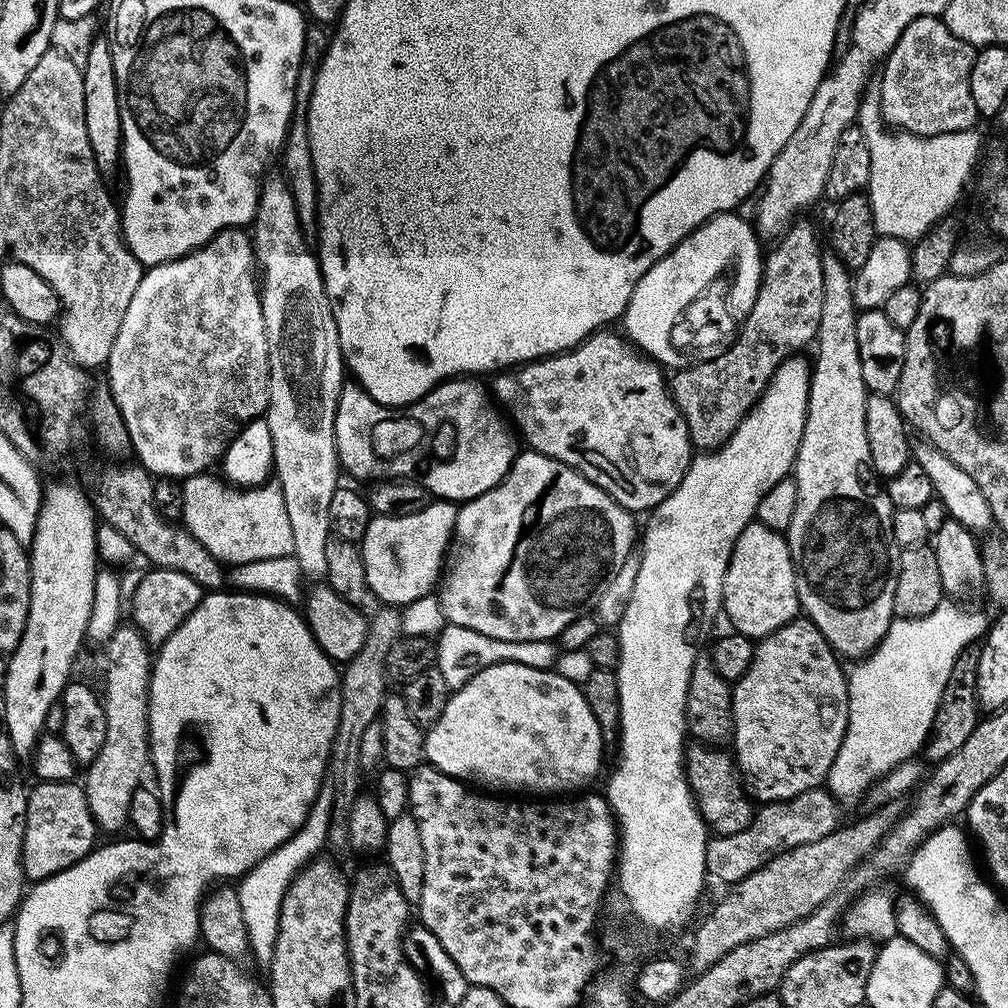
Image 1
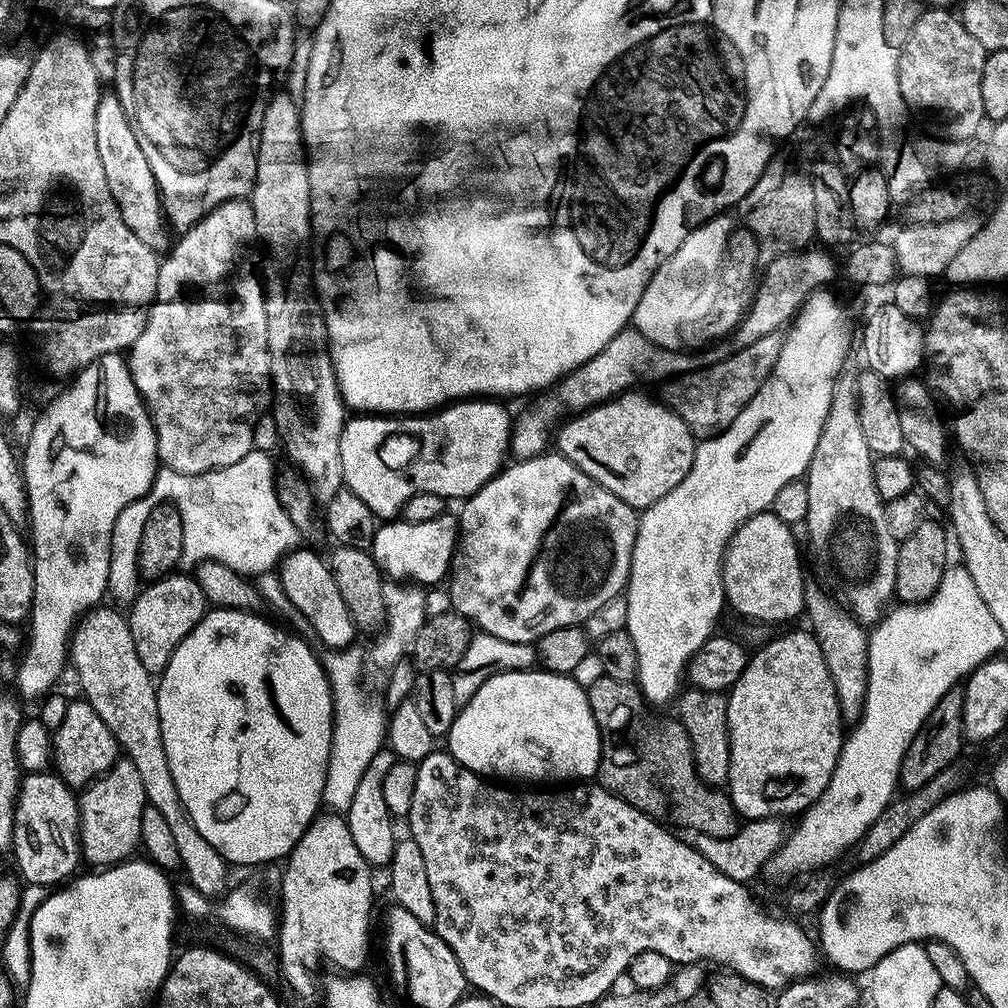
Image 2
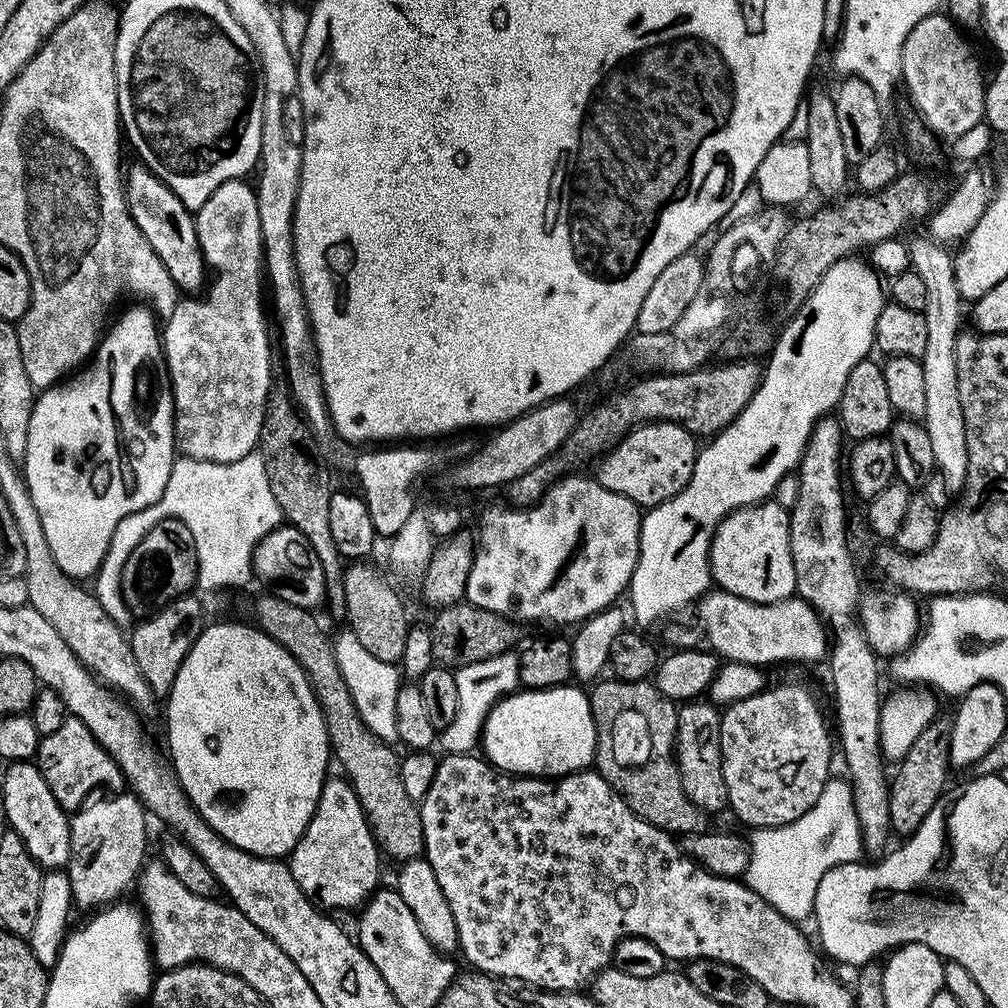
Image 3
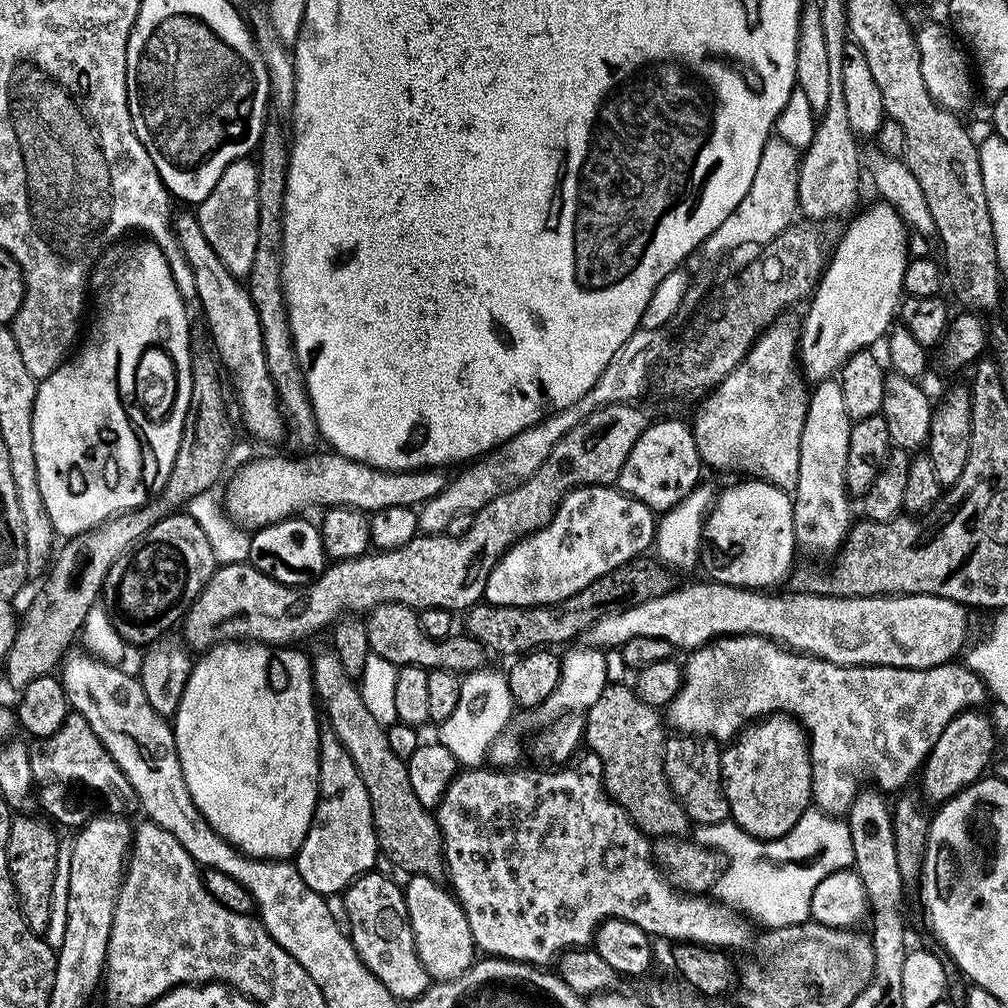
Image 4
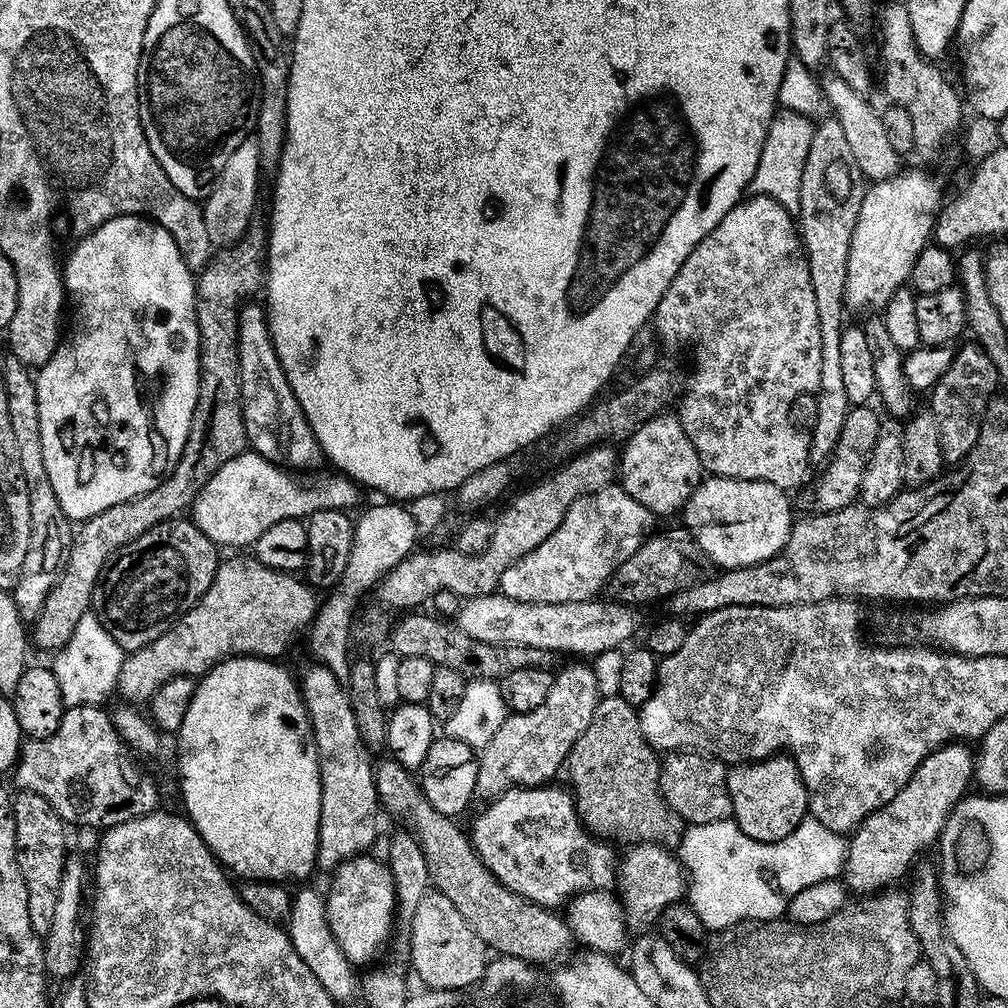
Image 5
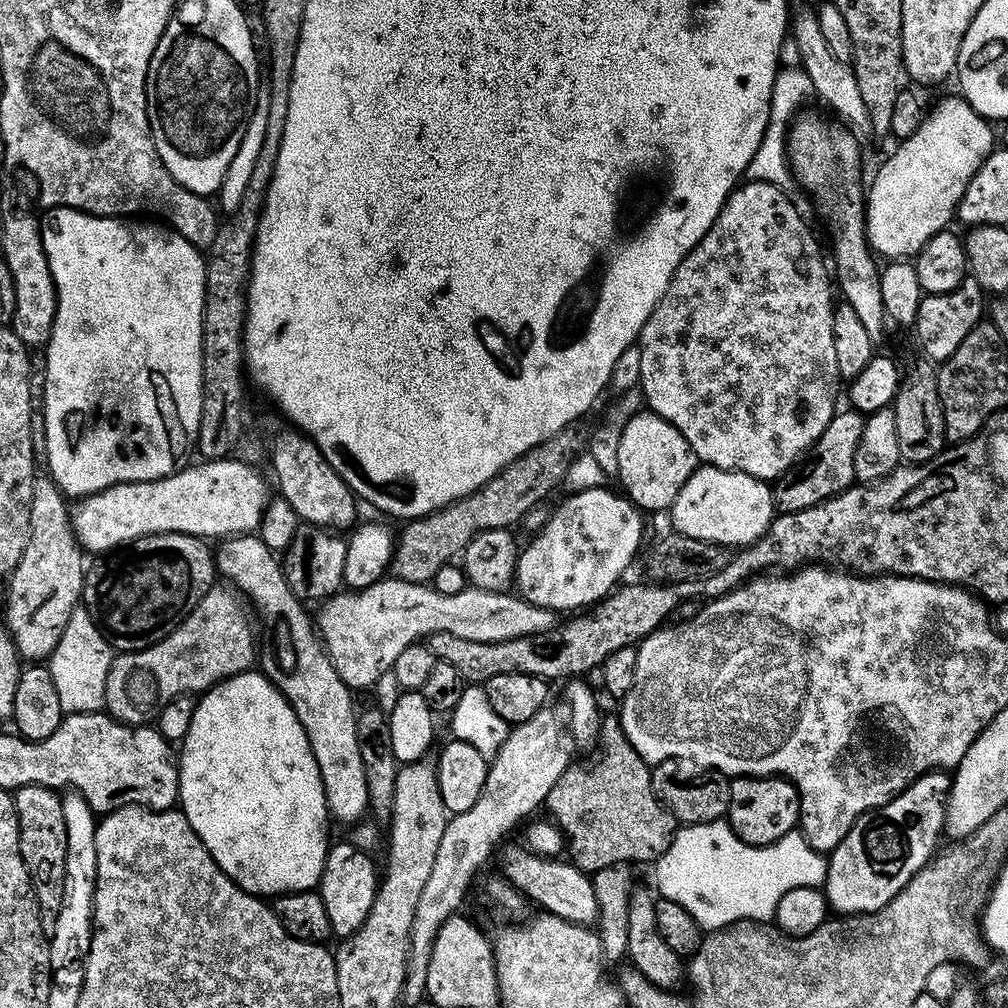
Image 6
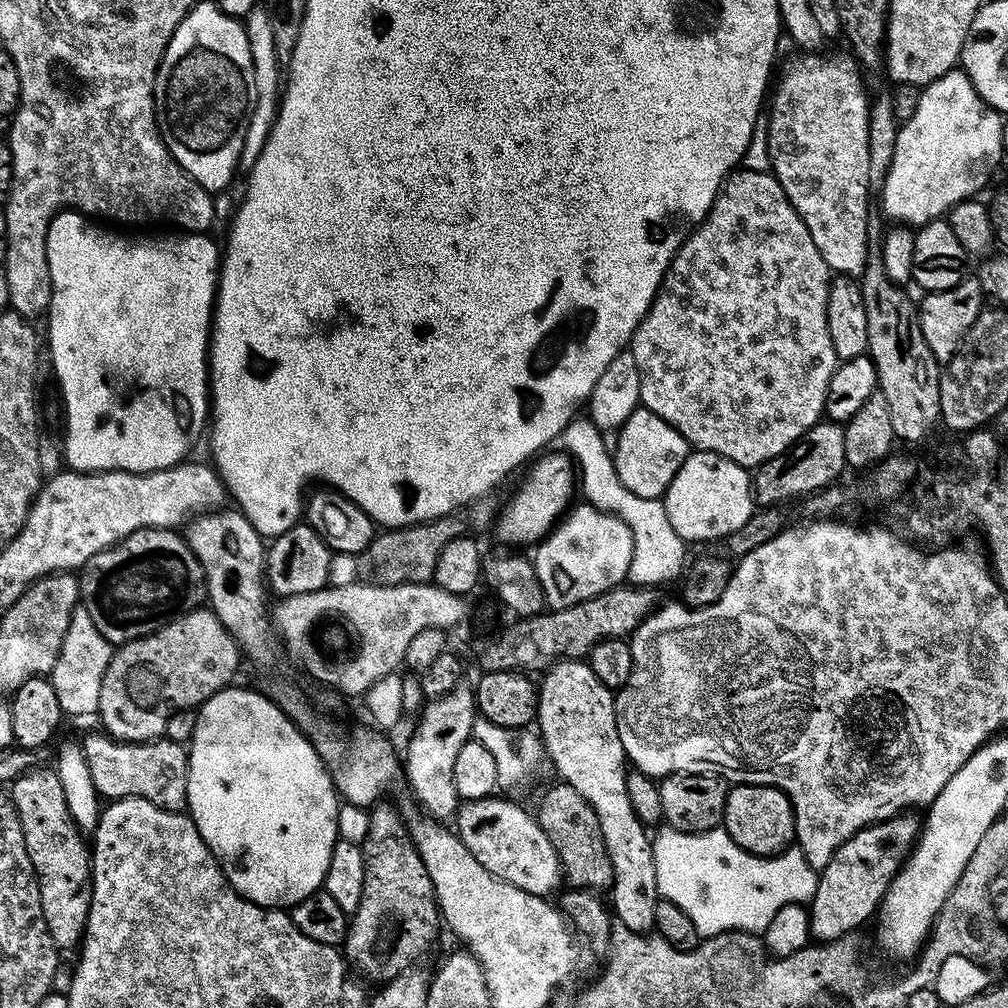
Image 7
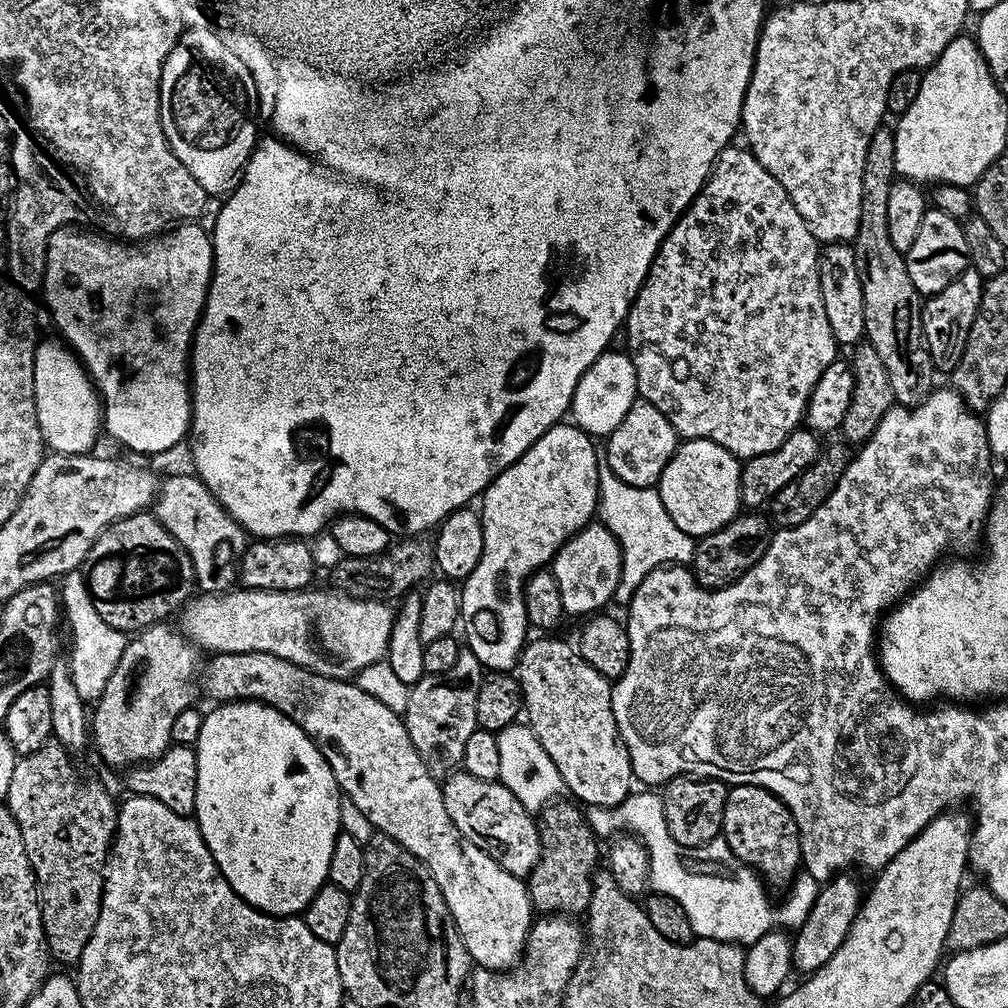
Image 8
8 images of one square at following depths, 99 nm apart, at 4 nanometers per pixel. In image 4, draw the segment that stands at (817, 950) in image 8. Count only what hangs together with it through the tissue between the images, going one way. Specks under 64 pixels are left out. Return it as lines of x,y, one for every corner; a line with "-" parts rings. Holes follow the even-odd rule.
969,710
959,712
942,730
936,745
932,747
932,753
922,765
922,777
924,776
924,792
922,796
925,801
939,806
951,796
958,795
964,788
969,788
975,780
981,779
992,760
992,751
997,751
998,737
992,729
992,720
983,716
980,710

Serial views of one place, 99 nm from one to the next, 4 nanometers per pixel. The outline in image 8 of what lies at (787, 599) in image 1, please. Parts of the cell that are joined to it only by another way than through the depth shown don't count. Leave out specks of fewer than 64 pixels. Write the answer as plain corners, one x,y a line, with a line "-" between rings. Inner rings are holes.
684,440
662,470
658,489
666,514
679,530
693,538
708,536
725,528
741,511
740,469
741,461
718,442
709,440

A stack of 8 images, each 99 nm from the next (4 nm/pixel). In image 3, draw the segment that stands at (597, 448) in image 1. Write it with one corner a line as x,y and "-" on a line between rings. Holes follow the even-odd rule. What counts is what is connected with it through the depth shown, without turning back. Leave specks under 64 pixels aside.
649,422
641,424
626,433
611,450
605,452
599,461
600,473
598,479
606,490
614,490
614,494
622,494
639,504
641,509
657,508
662,502
674,498
690,482
696,465
698,451
697,437
686,431
680,424
667,422

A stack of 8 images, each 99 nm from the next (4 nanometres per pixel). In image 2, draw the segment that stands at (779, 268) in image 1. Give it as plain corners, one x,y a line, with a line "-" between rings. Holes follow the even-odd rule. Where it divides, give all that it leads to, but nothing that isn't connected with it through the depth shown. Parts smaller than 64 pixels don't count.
779,331
770,333
717,365
676,376
663,385
663,403
679,414
693,436
717,436
732,425
734,418
742,414
750,398
758,394
762,382
766,382
766,378
774,370
774,362
778,362
778,354
782,354
783,345
784,336

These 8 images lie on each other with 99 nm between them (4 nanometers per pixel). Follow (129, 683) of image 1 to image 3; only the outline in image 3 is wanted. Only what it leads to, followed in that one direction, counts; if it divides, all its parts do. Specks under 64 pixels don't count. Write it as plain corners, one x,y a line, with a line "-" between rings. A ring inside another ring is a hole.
124,794
113,795
116,796
113,800
93,799
71,817
70,858
66,873
72,902
77,909
99,910
119,901
123,897
120,895
131,884
133,887
137,883
146,863
144,851
148,848
149,820
146,809
135,794
120,795

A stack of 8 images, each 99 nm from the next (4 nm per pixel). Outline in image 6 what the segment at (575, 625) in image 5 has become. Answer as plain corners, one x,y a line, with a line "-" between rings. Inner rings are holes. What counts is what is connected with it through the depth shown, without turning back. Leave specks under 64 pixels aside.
381,578
374,582
368,588
359,590
341,590
335,596
328,597
319,605
320,613
315,613
314,627
323,643
324,651
327,652
330,662
338,670
338,678
342,678
342,682
346,682
349,688
359,690
359,688
368,688
379,685
381,678
392,670
394,666
394,658
398,658
398,654
402,654
402,650
406,650
406,646
423,641
434,632
445,632
446,634
458,634
458,638
469,640
470,642
502,642
510,638
522,638
523,636
533,636
539,632
545,632
547,628
553,627
557,623
557,613
551,612
549,608
539,608
533,604
527,604
523,596
513,594
512,592
491,592
490,590
482,590
481,588
473,588
471,586
463,588
458,594
442,594
428,584
411,584
410,582
402,582
395,578

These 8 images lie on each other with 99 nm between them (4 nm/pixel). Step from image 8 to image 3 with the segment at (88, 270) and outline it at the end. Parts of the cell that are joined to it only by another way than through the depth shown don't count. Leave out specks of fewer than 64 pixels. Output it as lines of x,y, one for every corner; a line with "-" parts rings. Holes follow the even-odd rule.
140,306
144,308
128,308
125,310
124,313
121,314
120,317
117,315
115,317
114,323
105,331
101,341
99,344
96,345
96,351
94,355
77,371
75,374
69,375
67,379
63,382
58,384
53,384
52,387
43,389
35,397
33,406
32,406
32,413
30,414
30,434
26,438
26,454
24,455
22,461
22,475
24,477
24,481
26,482
26,486
30,490
30,498
34,502
34,506
38,510
38,518
42,522
42,530
46,530
46,543
50,546
50,554
54,554
54,562
58,562
58,566
64,571
64,574
68,577
71,577
73,580
77,582
84,582
84,579
95,577
96,573
100,568
100,563
103,562
104,555
107,552
107,547
110,546
110,538
114,534
114,526
118,526
118,522
122,522
122,518
126,518
130,514
134,514
136,511
145,510
148,506
152,503
158,502
160,498
162,498
163,490
166,488
167,479
170,476
171,466
174,461
174,457
177,455
178,452
178,445
176,442
176,408
175,405
172,403
172,394
171,391
167,387
164,388
156,388
156,384
152,381
152,376
148,373
148,367
152,364
152,359
157,359
157,356
160,352
160,347
162,344
162,336
161,333
158,331
158,320
156,324
156,320
152,317
151,312
146,309
149,307

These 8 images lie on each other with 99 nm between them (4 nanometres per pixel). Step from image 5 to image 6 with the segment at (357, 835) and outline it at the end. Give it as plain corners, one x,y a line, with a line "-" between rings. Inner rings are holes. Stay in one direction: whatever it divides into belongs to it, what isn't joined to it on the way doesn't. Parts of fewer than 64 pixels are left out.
245,534
243,536
230,536
219,541
220,549
217,547
214,552
214,559
216,561
216,570
221,577
224,576
229,585
235,588
240,593
241,597
250,599
256,603
256,608
260,611
260,616
264,619
264,624
269,628
272,633
268,637
261,639
258,644
258,668
263,672
268,681
276,687
279,692
288,699
290,706
294,710
294,714
298,718
298,722
302,722
302,726
306,730
306,738
310,742
312,747
312,753
314,758
318,762
318,770
320,771
320,777
322,778
322,786
324,787
324,793
326,794
326,802
328,803
328,811
333,821
341,820
342,823
352,826
357,823
369,811
368,806
368,787
366,786
366,766
362,766
362,753
358,750
358,730
356,729
356,713
358,711
357,705
352,705
352,696
354,696
353,689
349,688
346,682
342,682
342,678
338,678
338,670
330,662
327,652
324,651
323,643
314,627
313,617
308,616
308,612
305,605
296,597
296,595
290,590
290,586
286,582
284,577
283,563
278,559
277,553
270,546
266,546
266,542
260,539
256,534

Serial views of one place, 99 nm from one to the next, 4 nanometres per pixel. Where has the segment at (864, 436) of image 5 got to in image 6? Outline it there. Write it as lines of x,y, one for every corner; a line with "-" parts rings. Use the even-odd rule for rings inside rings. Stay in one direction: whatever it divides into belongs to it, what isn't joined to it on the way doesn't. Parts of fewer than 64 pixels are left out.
855,410
847,411
837,411
826,430
813,442
803,459
782,473
771,485
772,503
777,513
806,510
853,487
856,479
854,450
858,450
858,442
862,438
864,416

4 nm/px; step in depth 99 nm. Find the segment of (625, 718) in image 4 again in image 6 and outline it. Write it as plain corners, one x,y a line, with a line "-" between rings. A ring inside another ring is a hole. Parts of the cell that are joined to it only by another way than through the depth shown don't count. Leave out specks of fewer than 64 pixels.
619,715
601,719
598,744
601,756
593,764
569,764
543,802
547,815
564,836
571,863
591,874
632,860
659,860
674,842
678,822
654,794
652,768
630,746

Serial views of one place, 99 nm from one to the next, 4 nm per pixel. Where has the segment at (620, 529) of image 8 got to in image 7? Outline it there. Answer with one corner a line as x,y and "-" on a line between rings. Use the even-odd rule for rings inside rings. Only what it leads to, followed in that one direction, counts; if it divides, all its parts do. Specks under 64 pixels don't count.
586,416
573,417
560,435
563,451
577,466
578,488
581,495
584,494
583,499
600,512
622,518
630,526
631,536
634,538
634,552
628,571
629,583
636,587
657,587
677,575
678,578
686,566
686,559
684,560
686,542
670,525
661,499
641,498
623,486
618,478
615,459
609,447
607,450
602,436
603,433
597,425

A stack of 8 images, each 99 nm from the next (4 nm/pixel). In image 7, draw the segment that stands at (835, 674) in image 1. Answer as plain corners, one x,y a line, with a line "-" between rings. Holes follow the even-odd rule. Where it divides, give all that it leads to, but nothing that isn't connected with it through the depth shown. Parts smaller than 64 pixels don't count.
733,784
729,787
728,797
726,798
726,810
724,811
724,823
722,825
724,831
730,834
730,838
742,850
751,852
754,856
777,856
778,853
784,852
790,847
796,838
796,815
792,813
792,804
788,801
787,794
780,788
772,788
769,784

